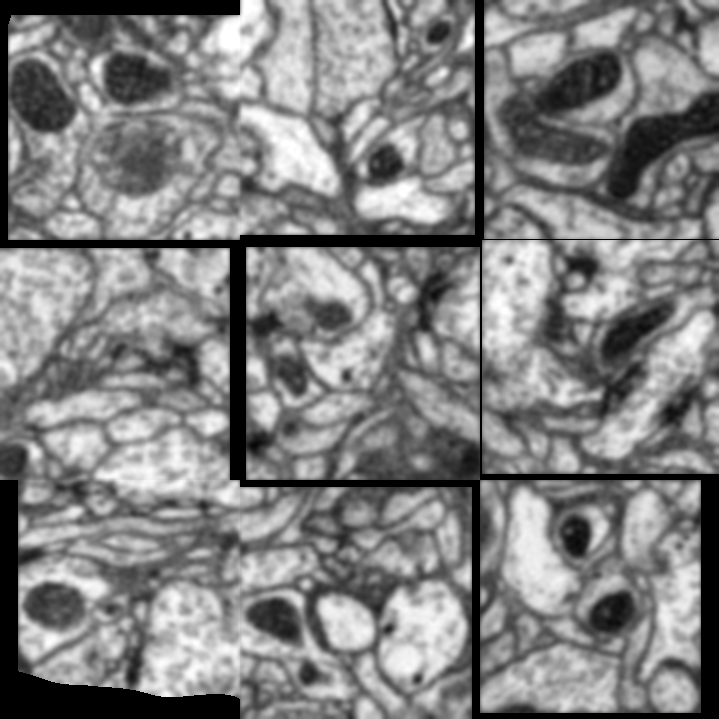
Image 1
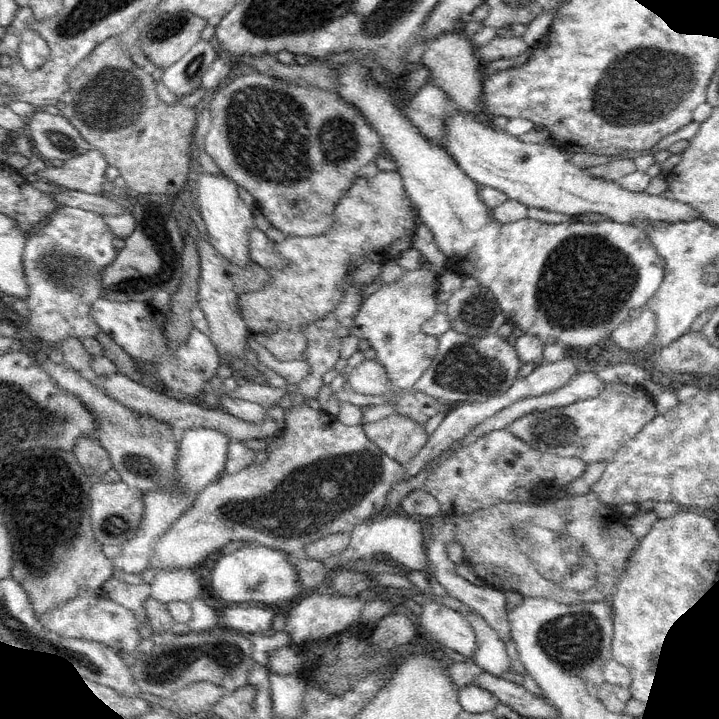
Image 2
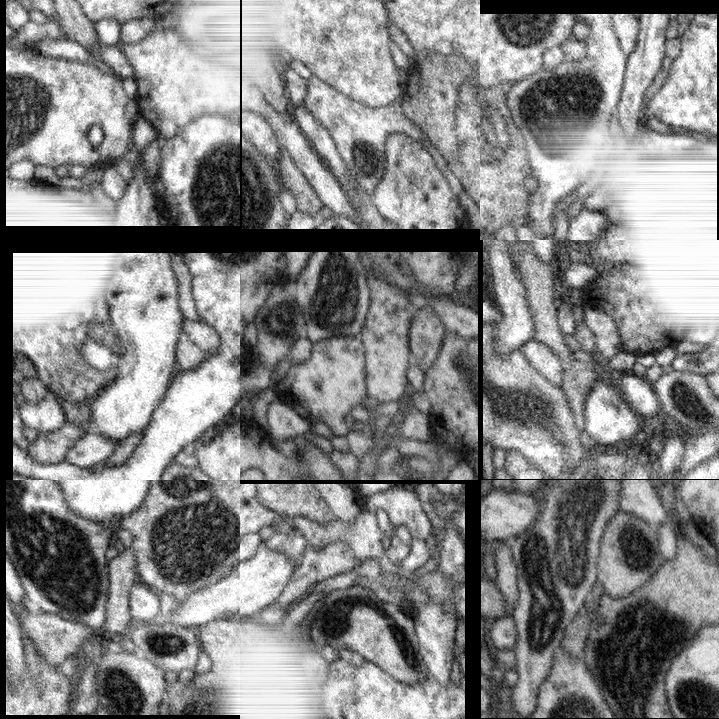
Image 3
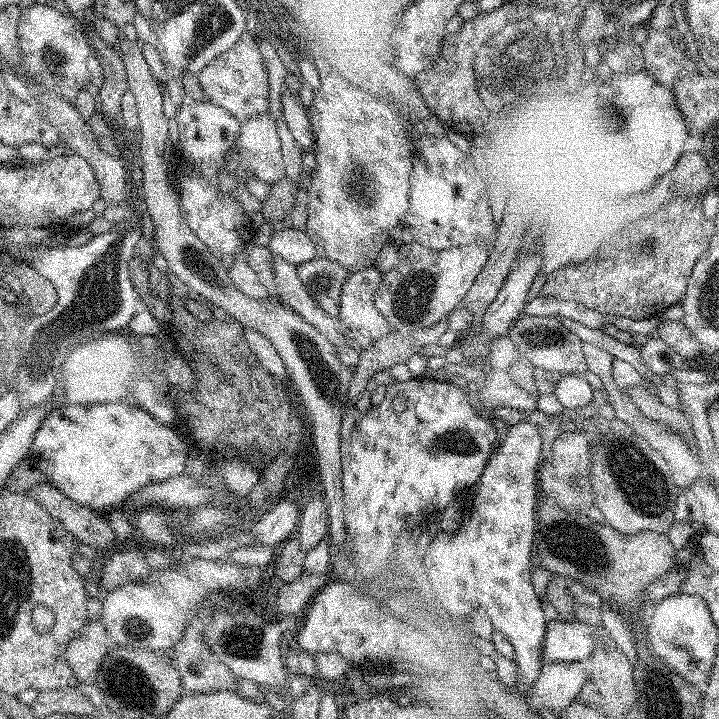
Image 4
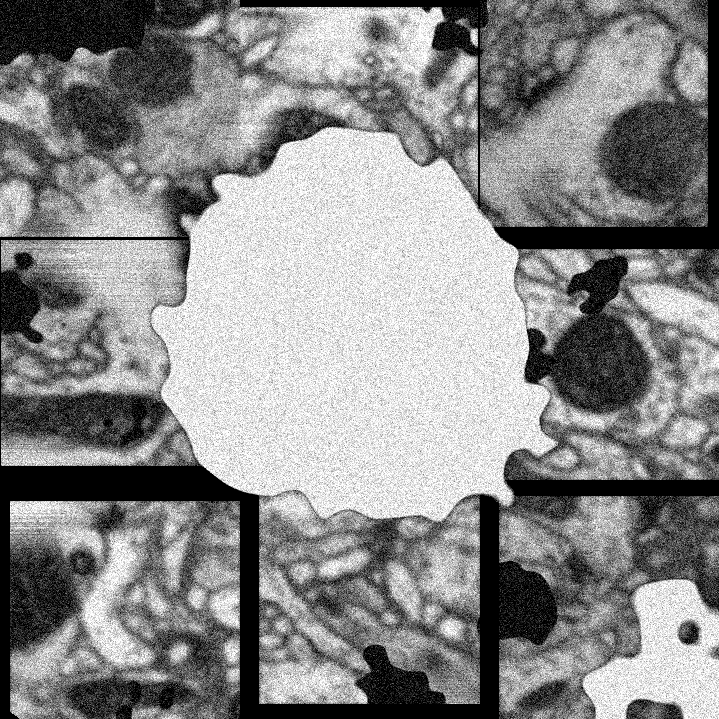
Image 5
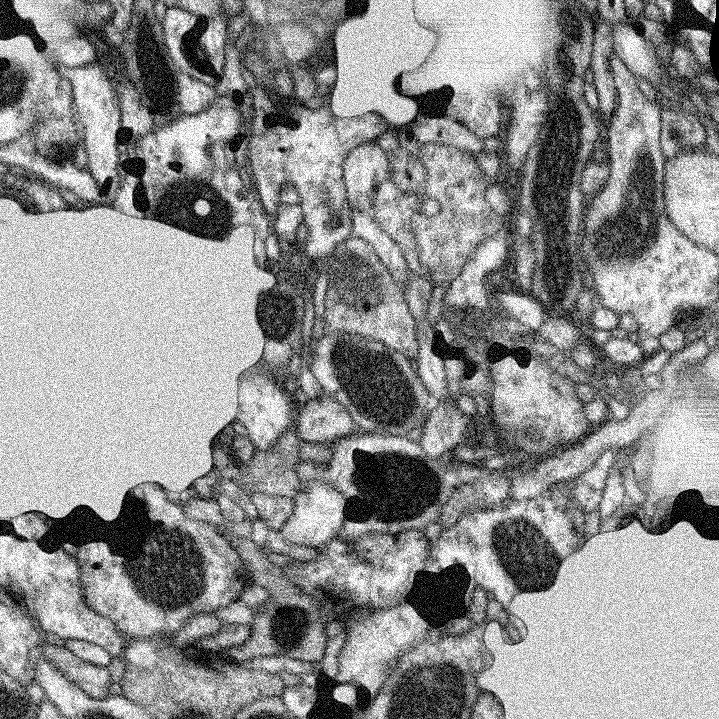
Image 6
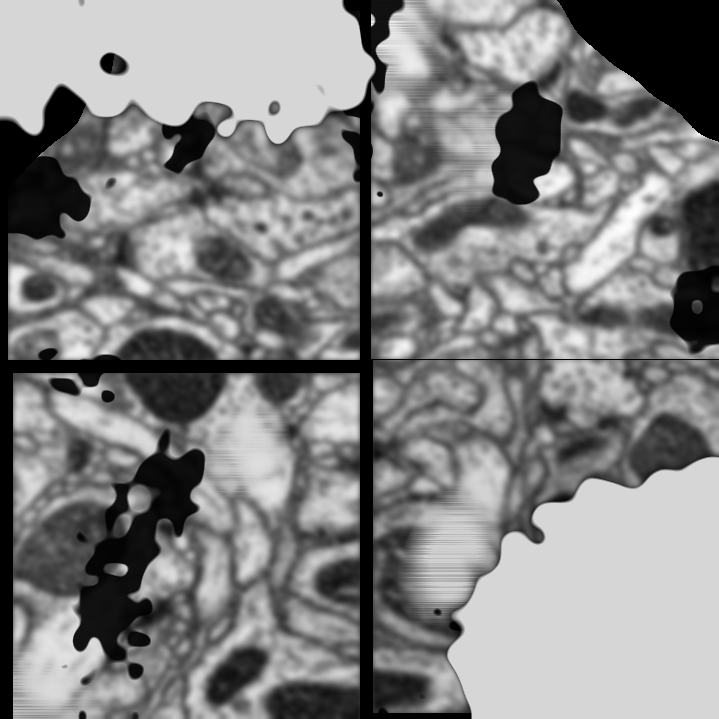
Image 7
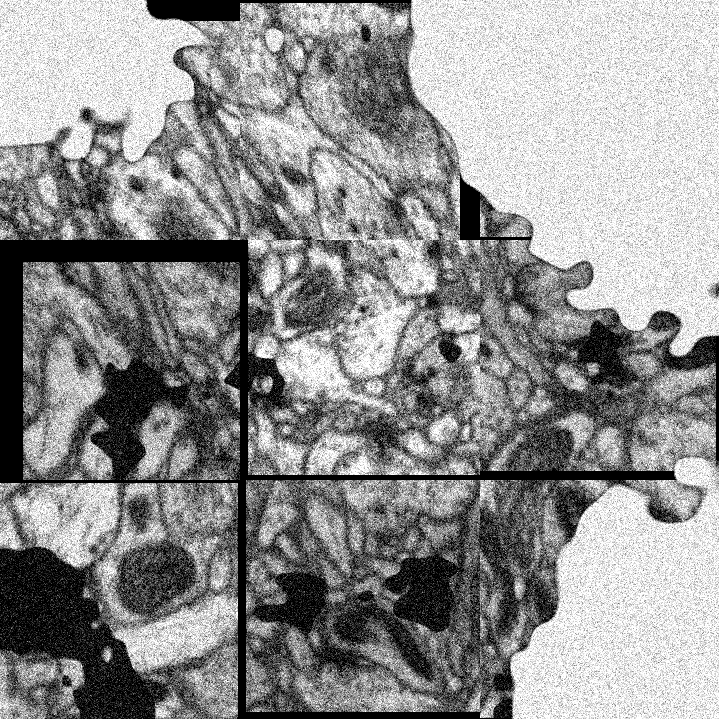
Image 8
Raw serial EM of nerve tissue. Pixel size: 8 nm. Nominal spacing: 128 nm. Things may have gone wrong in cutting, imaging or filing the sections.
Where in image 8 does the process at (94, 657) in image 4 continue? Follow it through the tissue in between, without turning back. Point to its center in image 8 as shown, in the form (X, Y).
(72, 667)

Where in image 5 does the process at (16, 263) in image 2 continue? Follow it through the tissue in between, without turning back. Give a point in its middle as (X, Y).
(4, 209)

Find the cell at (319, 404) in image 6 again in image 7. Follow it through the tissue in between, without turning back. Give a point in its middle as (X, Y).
(398, 351)

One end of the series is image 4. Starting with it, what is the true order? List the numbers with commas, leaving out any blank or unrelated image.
4, 1, 8, 3, 2, 7, 5, 6

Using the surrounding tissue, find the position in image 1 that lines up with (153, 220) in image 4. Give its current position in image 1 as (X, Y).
(236, 534)

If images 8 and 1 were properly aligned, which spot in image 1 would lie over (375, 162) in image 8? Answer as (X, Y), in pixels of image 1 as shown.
(186, 200)

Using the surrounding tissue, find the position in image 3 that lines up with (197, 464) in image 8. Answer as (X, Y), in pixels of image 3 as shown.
(230, 437)

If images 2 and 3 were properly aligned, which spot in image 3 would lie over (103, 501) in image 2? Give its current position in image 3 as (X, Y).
(622, 580)

